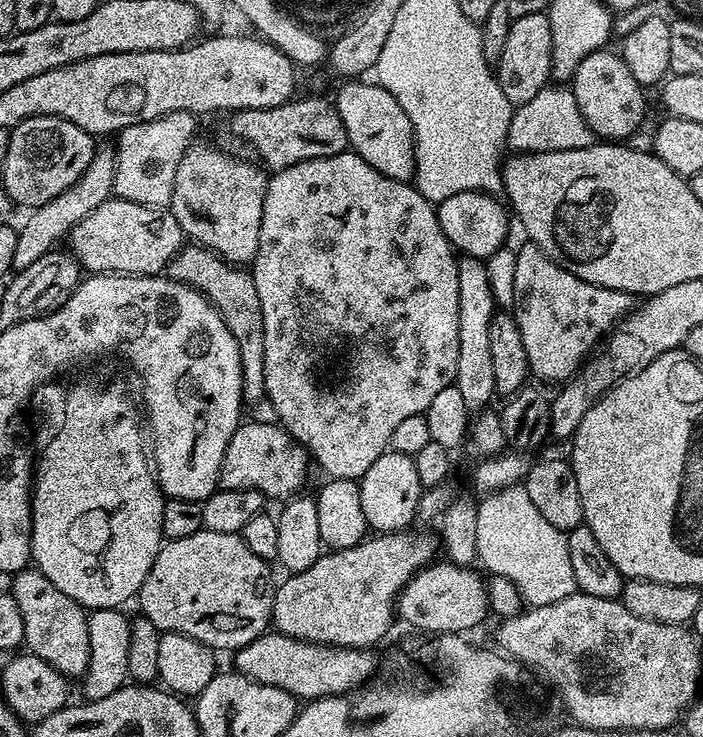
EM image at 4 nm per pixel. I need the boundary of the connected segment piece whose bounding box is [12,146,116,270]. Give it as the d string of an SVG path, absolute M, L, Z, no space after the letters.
M97 147L94 158L90 160L90 166L86 166L82 178L78 178L78 182L74 182L74 186L62 190L62 194L58 194L58 198L50 198L50 202L31 209L29 216L32 217L24 225L19 225L16 233L18 246L14 246L13 269L26 268L32 262L38 261L38 258L42 258L43 255L53 251L59 245L56 243L59 240L61 243L68 233L74 230L74 226L78 226L78 222L82 222L82 218L86 218L86 214L98 210L98 206L102 206L102 202L113 199L112 187L114 186L115 177L115 147Z

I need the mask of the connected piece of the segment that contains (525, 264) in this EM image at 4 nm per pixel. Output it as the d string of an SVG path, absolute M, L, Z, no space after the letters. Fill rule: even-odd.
M524 242L521 248L515 249L516 261L514 262L514 290L516 291L516 302L514 305L514 315L516 317L516 325L522 334L522 346L526 346L526 358L528 359L528 371L533 377L536 376L540 380L560 380L559 382L567 382L580 371L585 360L589 359L597 351L598 345L607 337L624 318L632 311L634 307L633 297L622 290L610 290L606 286L598 286L586 282L582 278L578 278L574 274L570 274L570 270L566 270L558 262L554 262L543 252L538 245L531 242Z

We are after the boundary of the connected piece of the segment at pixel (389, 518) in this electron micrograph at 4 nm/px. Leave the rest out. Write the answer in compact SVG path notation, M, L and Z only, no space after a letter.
M394 451L383 452L366 470L366 474L358 481L362 510L366 514L366 522L373 533L403 532L409 527L412 519L417 519L420 510L420 497L426 489L418 482L418 466L415 459L406 454Z

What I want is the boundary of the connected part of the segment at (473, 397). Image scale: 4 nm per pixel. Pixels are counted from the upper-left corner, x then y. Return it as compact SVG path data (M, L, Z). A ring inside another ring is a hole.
M461 255L458 260L458 370L454 387L461 391L470 412L485 409L495 397L494 365L491 363L490 322L498 305L490 288L488 265L475 256Z

